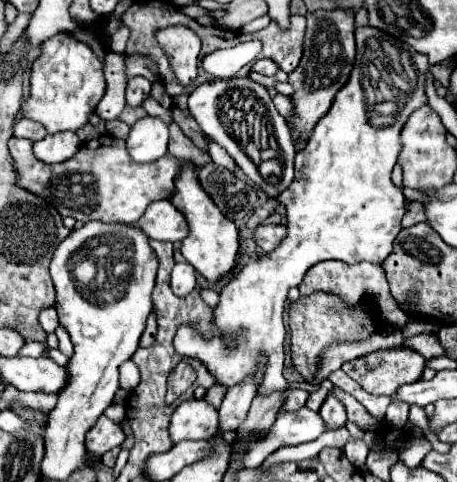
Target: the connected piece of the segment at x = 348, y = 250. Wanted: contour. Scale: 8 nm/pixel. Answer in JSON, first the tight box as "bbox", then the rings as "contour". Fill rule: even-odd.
{"bbox":[173,25,427,395],"contour":[[[371,25],[357,27],[355,29],[357,39],[357,61],[351,71],[349,83],[339,89],[339,95],[335,95],[335,103],[319,119],[315,125],[311,137],[307,139],[307,145],[303,151],[297,151],[295,155],[295,179],[283,195],[279,195],[279,201],[287,207],[287,237],[283,239],[281,247],[277,247],[273,253],[265,255],[267,259],[249,261],[241,273],[237,273],[233,279],[229,279],[223,289],[219,291],[219,303],[213,307],[213,325],[221,331],[219,337],[205,339],[199,329],[191,323],[185,323],[177,329],[173,345],[179,355],[187,355],[193,359],[199,359],[215,377],[215,383],[231,389],[235,383],[241,383],[247,375],[253,375],[259,369],[261,355],[267,357],[267,363],[263,365],[263,381],[257,389],[257,395],[271,395],[283,387],[289,385],[289,381],[283,377],[285,369],[285,325],[283,325],[283,307],[287,301],[287,291],[291,287],[297,287],[303,281],[303,275],[307,269],[311,269],[315,263],[325,259],[339,259],[345,263],[359,263],[359,261],[371,261],[371,263],[383,263],[385,257],[393,249],[393,239],[401,231],[401,217],[405,215],[405,197],[401,187],[395,187],[391,183],[391,171],[397,163],[397,155],[401,151],[401,129],[409,115],[423,107],[427,103],[425,95],[425,81],[427,81],[427,55],[423,53],[409,53],[401,41],[393,39],[385,31],[371,29]],[[379,83],[387,83],[389,91],[387,95],[393,97],[393,101],[399,101],[399,105],[377,105]]]}

